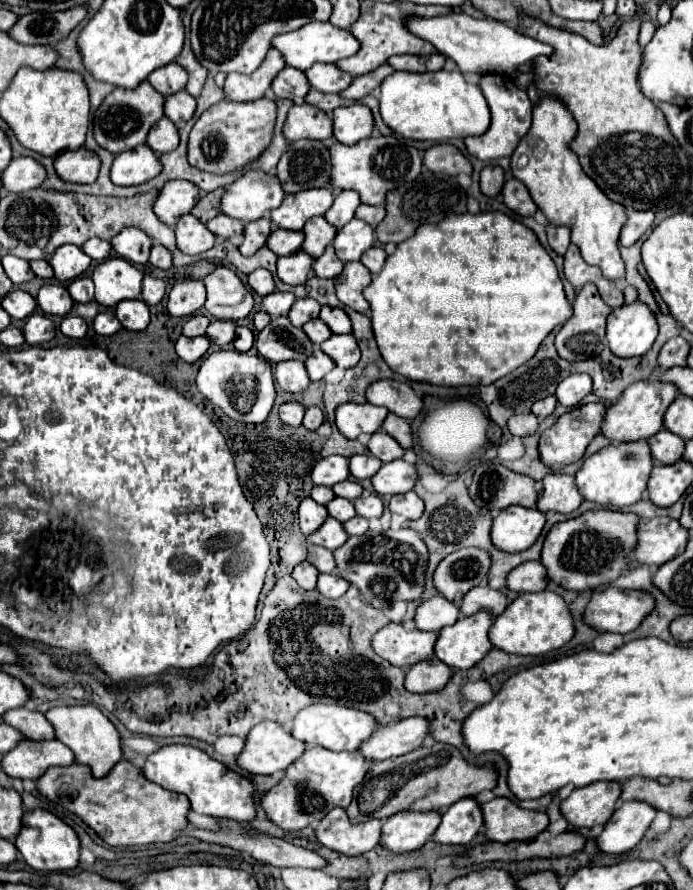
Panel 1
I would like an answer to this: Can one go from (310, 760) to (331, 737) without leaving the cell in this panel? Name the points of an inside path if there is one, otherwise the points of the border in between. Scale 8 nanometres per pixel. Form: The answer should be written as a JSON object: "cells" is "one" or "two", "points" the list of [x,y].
{"cells":"two","points":[[307,747],[324,747],[334,752],[359,751]]}

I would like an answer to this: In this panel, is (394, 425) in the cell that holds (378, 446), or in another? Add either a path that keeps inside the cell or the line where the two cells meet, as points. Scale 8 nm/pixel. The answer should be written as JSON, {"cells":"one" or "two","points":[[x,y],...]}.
{"cells":"two","points":[[381,429],[390,434],[404,448]]}

